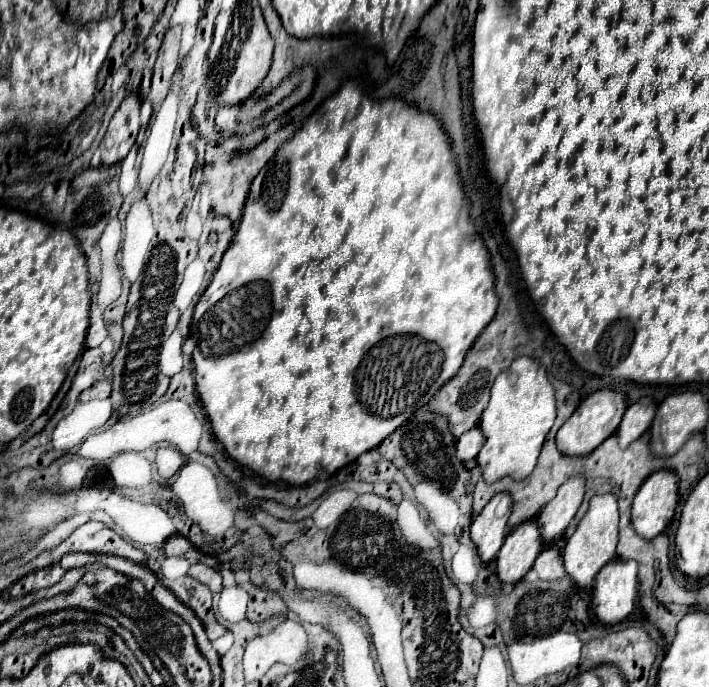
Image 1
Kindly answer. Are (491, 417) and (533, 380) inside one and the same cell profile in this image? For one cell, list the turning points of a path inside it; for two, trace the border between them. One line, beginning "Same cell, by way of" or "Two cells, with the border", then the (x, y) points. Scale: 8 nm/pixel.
Same cell, by way of (511, 397)

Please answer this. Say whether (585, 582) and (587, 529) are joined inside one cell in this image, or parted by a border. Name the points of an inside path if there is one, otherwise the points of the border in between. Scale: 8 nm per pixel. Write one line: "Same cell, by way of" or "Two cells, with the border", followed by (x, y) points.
Same cell, by way of (588, 556)

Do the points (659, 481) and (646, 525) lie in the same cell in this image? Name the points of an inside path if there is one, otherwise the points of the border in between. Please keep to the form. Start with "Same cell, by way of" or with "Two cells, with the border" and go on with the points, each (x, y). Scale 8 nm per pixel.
Same cell, by way of (648, 524)

